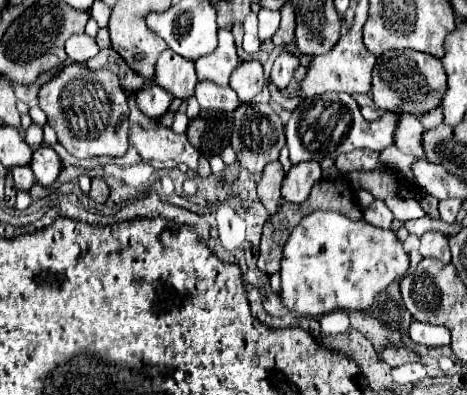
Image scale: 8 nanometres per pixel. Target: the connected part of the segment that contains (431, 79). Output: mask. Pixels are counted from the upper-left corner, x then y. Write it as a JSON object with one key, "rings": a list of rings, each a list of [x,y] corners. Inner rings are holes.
{"rings":[[[389,50],[377,58],[373,70],[371,94],[379,110],[423,116],[441,106],[445,92],[447,92],[447,74],[443,72],[443,64],[439,58],[413,50],[403,50],[403,52]]]}

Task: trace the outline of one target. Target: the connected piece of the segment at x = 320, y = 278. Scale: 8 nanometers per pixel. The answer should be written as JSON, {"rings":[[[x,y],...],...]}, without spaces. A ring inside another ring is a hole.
{"rings":[[[313,212],[305,216],[291,232],[283,246],[281,258],[281,302],[287,310],[301,316],[323,316],[335,310],[367,310],[391,282],[405,278],[409,272],[409,254],[391,230],[375,228],[365,220],[349,220],[339,212]]]}

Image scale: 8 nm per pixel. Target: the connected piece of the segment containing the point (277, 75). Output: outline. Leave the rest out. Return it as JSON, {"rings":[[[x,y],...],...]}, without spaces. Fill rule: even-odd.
{"rings":[[[281,52],[275,62],[273,62],[273,68],[271,68],[271,84],[277,86],[279,92],[285,92],[289,82],[293,80],[293,74],[299,66],[299,58],[289,54],[289,52]]]}

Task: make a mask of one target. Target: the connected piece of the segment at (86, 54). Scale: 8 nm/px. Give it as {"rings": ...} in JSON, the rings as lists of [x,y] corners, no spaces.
{"rings":[[[75,34],[65,42],[65,52],[71,62],[85,64],[89,58],[99,54],[99,46],[97,46],[95,38],[89,38],[85,34]]]}

